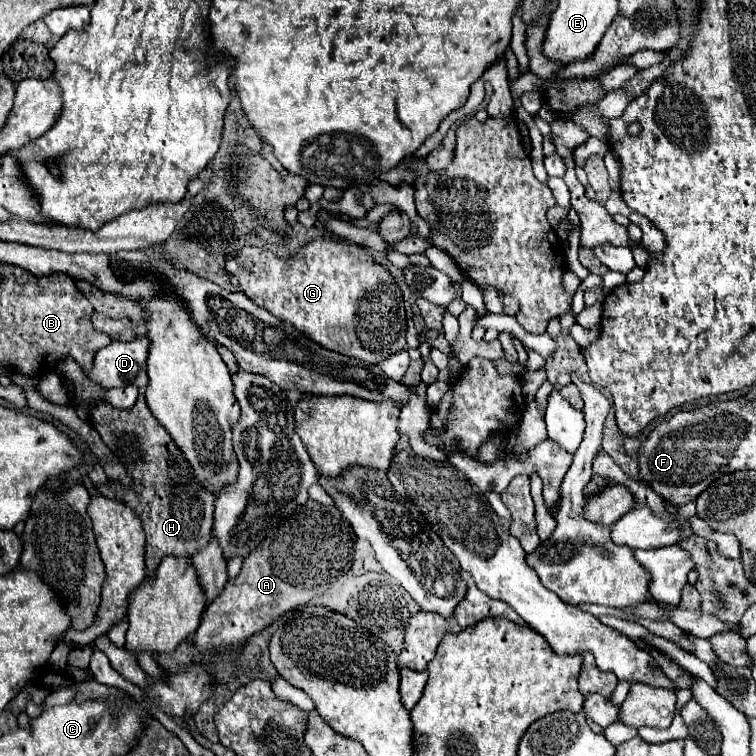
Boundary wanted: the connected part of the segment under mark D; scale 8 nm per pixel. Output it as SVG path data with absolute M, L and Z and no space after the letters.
M136 338L132 342L112 342L94 354L94 364L84 374L102 388L122 388L128 384L146 388L148 346L150 344L146 338Z

